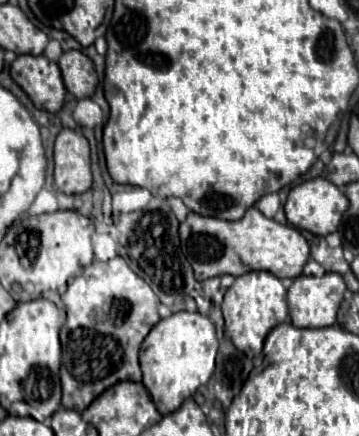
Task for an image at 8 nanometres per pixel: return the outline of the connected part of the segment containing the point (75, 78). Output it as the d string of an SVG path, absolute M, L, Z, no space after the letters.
M66 51L60 61L58 67L62 71L62 79L66 89L76 97L76 99L84 99L84 97L92 97L98 85L98 75L94 69L94 63L82 53L82 51Z

